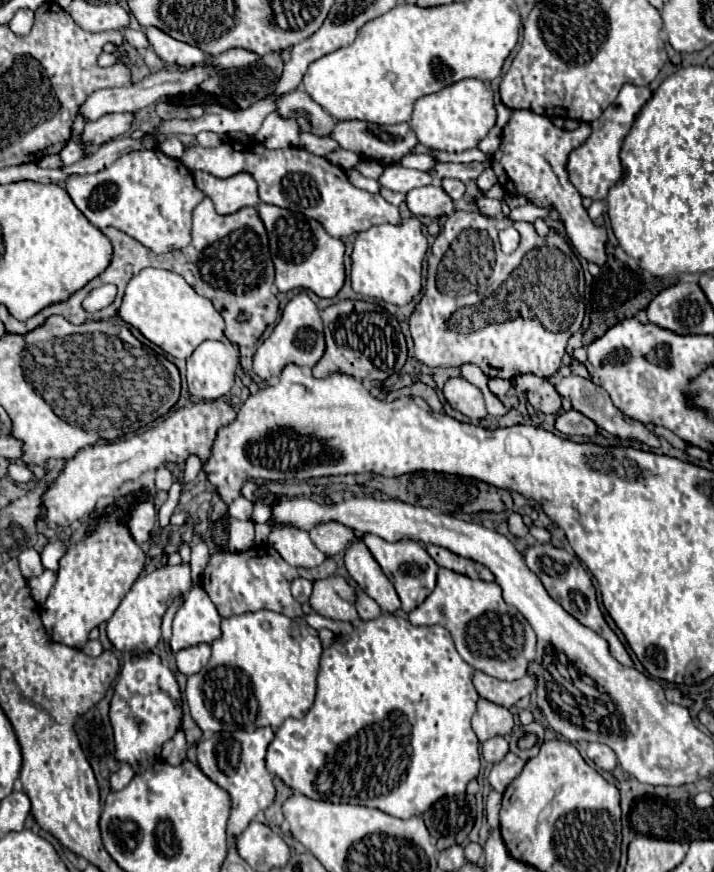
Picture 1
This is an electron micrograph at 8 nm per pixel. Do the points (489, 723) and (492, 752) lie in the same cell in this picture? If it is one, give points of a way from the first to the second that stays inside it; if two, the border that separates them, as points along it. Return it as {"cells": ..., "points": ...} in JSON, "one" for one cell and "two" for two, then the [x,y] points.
{"cells":"two","points":[[480,743],[483,743],[485,742],[485,740],[493,738],[493,736],[504,736],[507,738]]}

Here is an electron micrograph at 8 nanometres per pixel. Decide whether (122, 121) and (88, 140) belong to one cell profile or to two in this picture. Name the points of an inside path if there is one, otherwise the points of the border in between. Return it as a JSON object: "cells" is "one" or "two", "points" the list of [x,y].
{"cells":"one","points":[[102,124]]}

